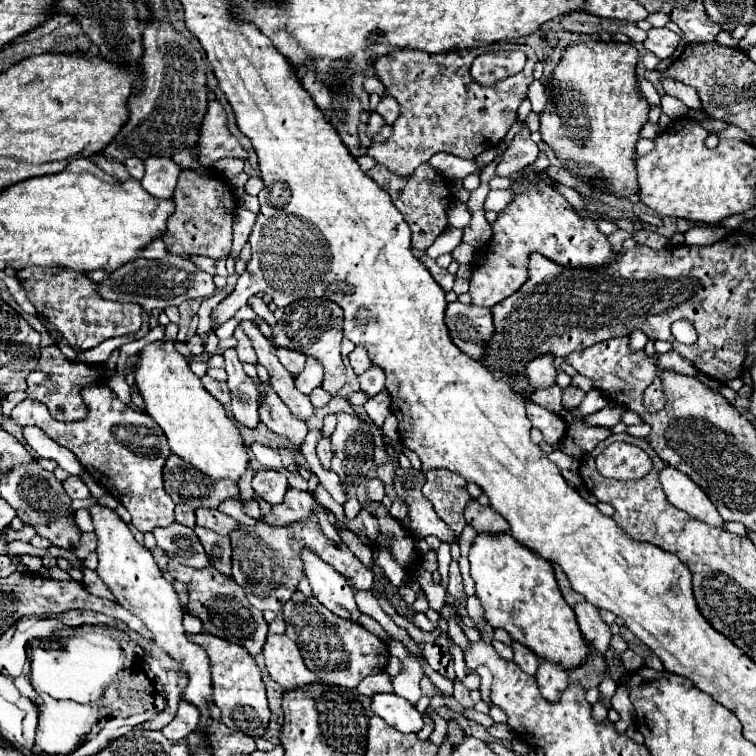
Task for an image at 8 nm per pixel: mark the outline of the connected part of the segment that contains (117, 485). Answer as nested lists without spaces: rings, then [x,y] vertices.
[[[89,385],[81,389],[89,413],[77,423],[61,423],[51,417],[45,405],[25,399],[13,411],[11,419],[25,427],[35,425],[43,429],[53,441],[67,447],[77,461],[91,473],[91,477],[115,499],[119,499],[131,513],[131,523],[141,531],[153,531],[155,527],[165,527],[173,523],[175,503],[165,493],[163,487],[163,465],[171,455],[167,437],[163,429],[143,411],[133,409],[117,399],[117,395],[107,385]]]

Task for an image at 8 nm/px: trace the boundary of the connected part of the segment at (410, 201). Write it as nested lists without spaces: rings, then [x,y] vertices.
[[[429,163],[419,165],[409,177],[395,175],[393,171],[389,171],[383,165],[375,165],[373,169],[367,171],[367,175],[381,189],[385,189],[391,195],[393,205],[405,217],[405,221],[407,221],[407,225],[411,229],[411,245],[413,245],[413,249],[425,251],[447,229],[447,207],[451,203],[451,191],[449,191],[447,181],[443,179],[443,175],[439,175]]]

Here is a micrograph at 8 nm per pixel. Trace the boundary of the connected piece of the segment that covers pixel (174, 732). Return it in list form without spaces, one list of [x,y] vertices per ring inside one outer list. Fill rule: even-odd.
[[[181,701],[175,719],[165,729],[161,729],[161,733],[169,741],[181,741],[189,733],[193,733],[195,727],[199,727],[199,719],[201,719],[199,709],[195,705],[191,705],[191,703],[187,703],[187,701]]]

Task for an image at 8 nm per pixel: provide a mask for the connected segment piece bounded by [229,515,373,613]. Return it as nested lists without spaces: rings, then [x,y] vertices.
[[[315,515],[295,521],[289,527],[267,527],[265,523],[257,525],[239,525],[233,533],[229,533],[233,547],[233,579],[245,589],[245,595],[253,607],[259,611],[279,613],[289,601],[289,597],[297,591],[297,583],[305,577],[305,569],[301,565],[301,549],[311,549],[325,563],[333,565],[337,573],[341,573],[355,589],[371,591],[373,573],[351,553],[351,549],[343,541],[331,541],[319,527],[319,519]]]

